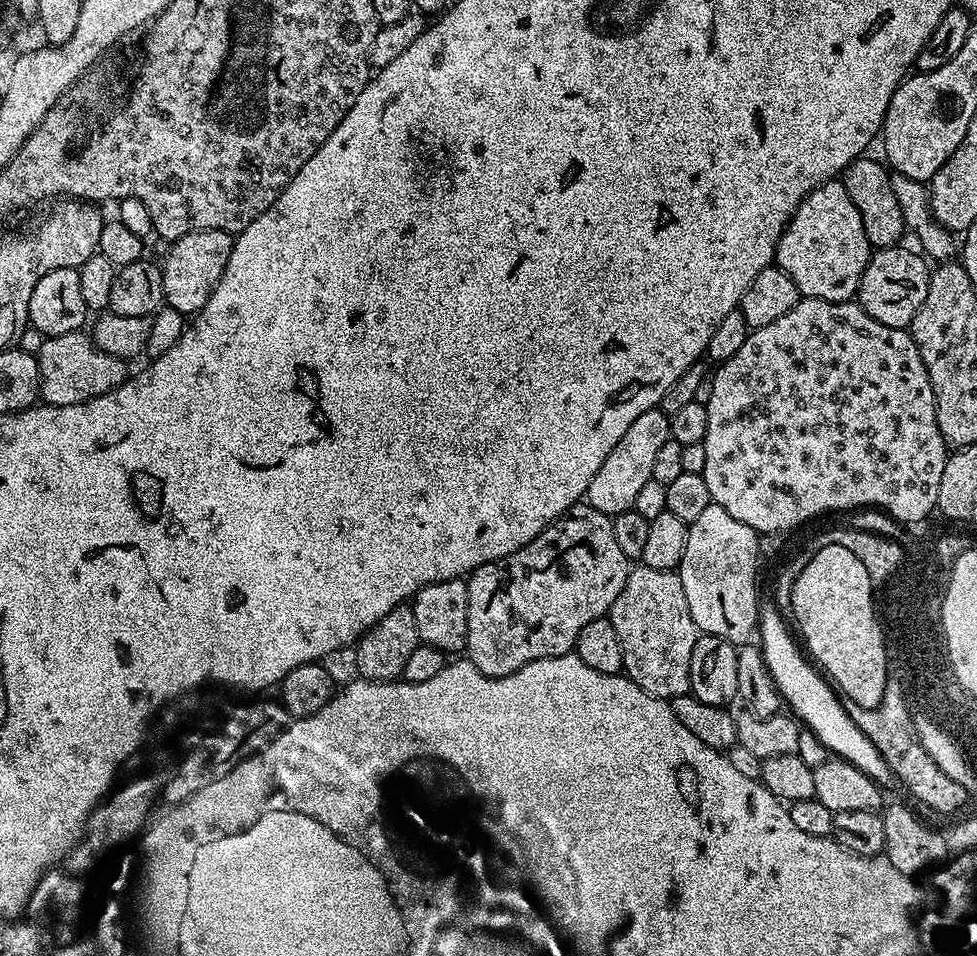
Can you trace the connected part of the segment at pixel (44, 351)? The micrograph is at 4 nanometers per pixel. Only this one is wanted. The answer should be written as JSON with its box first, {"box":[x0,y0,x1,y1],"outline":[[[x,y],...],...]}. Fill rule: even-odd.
{"box":[38,332,130,408],"outline":[[[71,332],[65,336],[49,336],[43,341],[38,363],[40,365],[40,386],[38,396],[45,405],[65,408],[81,404],[95,396],[112,392],[129,379],[130,371],[123,359],[101,352],[87,335]]]}

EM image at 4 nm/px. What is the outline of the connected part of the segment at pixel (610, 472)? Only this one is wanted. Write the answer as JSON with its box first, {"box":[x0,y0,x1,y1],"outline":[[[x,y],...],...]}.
{"box":[586,406,670,516],"outline":[[[659,406],[646,410],[622,434],[618,446],[606,454],[606,462],[602,462],[598,474],[590,481],[586,493],[587,503],[594,506],[594,510],[602,510],[607,516],[617,516],[623,512],[630,512],[634,509],[634,498],[642,491],[642,486],[652,479],[654,470],[654,457],[658,454],[658,446],[662,446],[670,438],[668,430],[669,413],[663,412]]]}

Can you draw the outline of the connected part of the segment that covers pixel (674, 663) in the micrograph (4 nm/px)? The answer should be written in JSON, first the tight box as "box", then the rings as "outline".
{"box":[610,567,698,702],"outline":[[[633,567],[626,578],[626,586],[622,586],[622,594],[614,598],[610,619],[618,633],[618,642],[622,646],[623,671],[629,680],[633,680],[639,688],[646,690],[651,696],[657,696],[663,702],[671,702],[679,696],[689,695],[690,654],[694,654],[698,629],[694,618],[690,618],[686,590],[682,590],[682,582],[675,571]]]}

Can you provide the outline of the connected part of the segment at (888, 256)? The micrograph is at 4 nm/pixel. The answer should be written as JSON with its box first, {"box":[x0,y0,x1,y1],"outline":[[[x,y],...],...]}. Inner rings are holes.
{"box":[858,246,930,329],"outline":[[[897,246],[877,248],[868,258],[868,265],[860,279],[858,303],[870,318],[882,326],[907,329],[926,302],[930,264],[919,251]]]}

